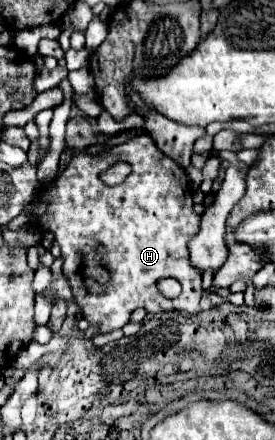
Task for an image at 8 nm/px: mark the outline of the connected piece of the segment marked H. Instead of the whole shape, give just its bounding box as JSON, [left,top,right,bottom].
[26,134,202,334]

